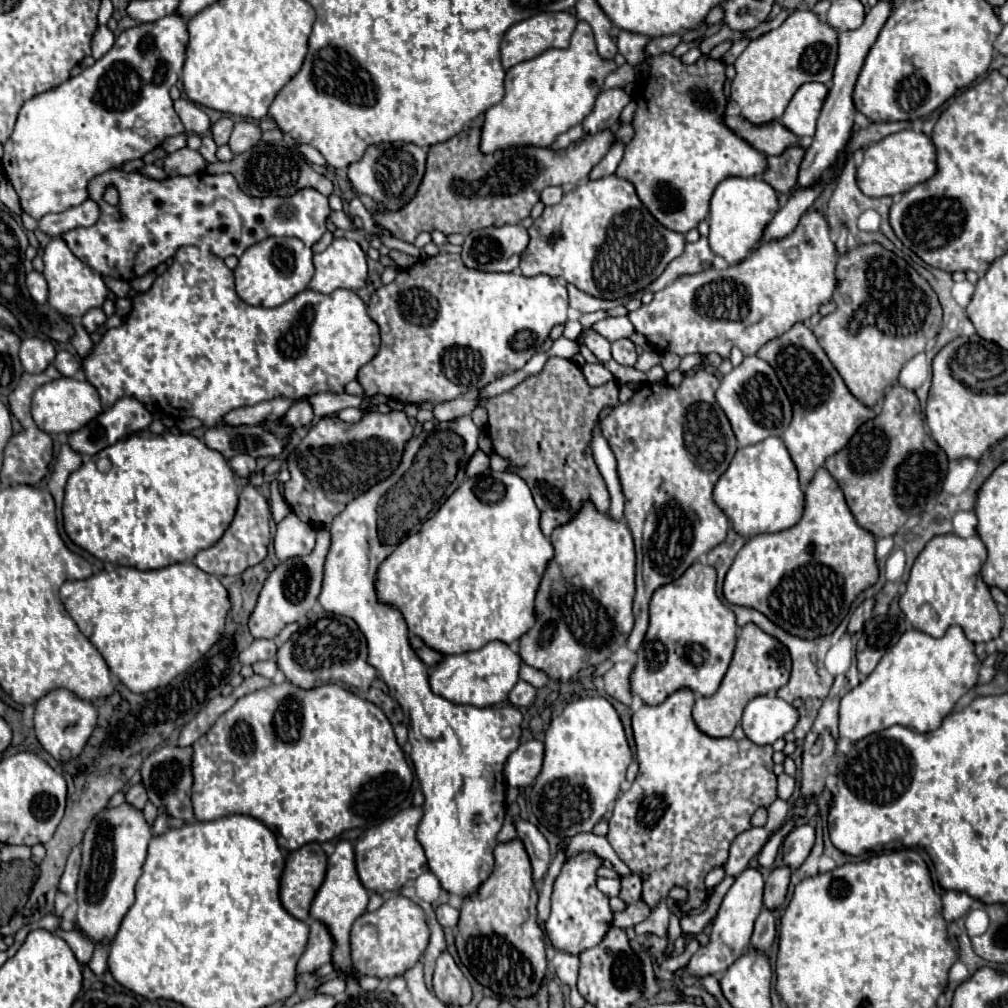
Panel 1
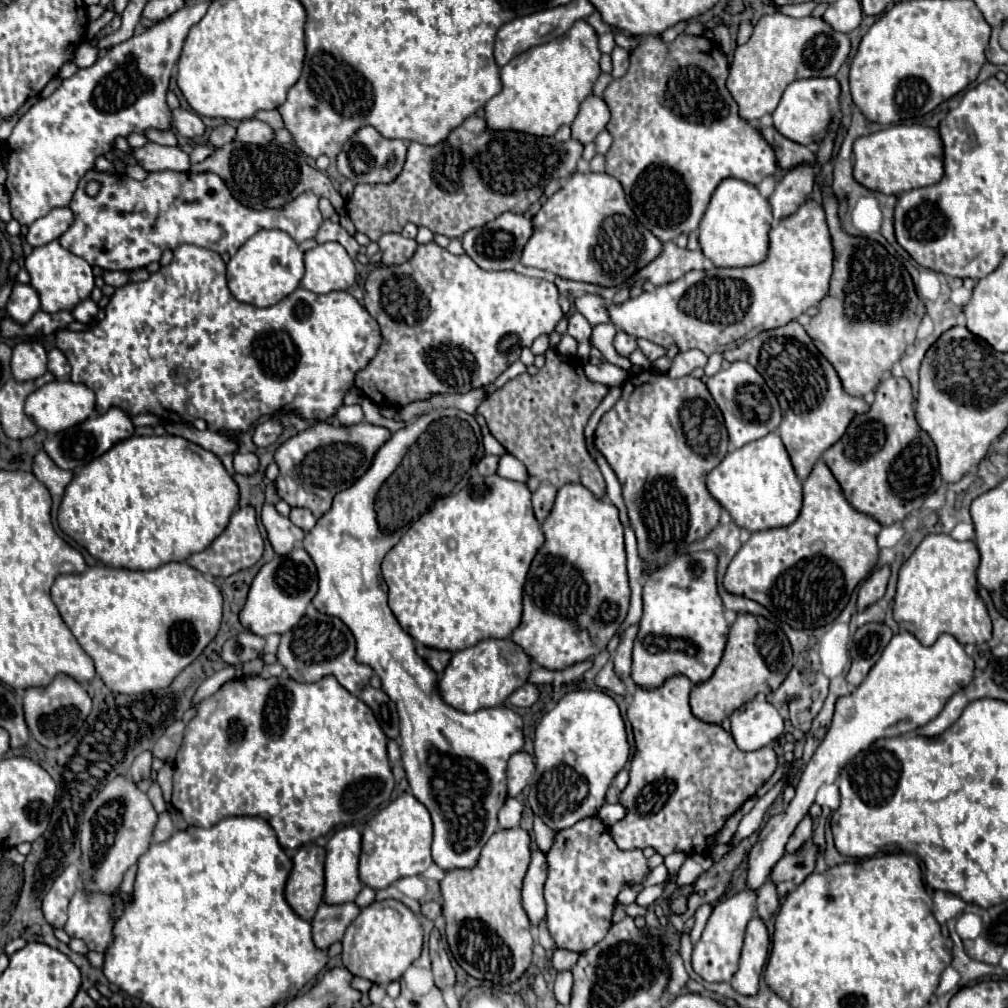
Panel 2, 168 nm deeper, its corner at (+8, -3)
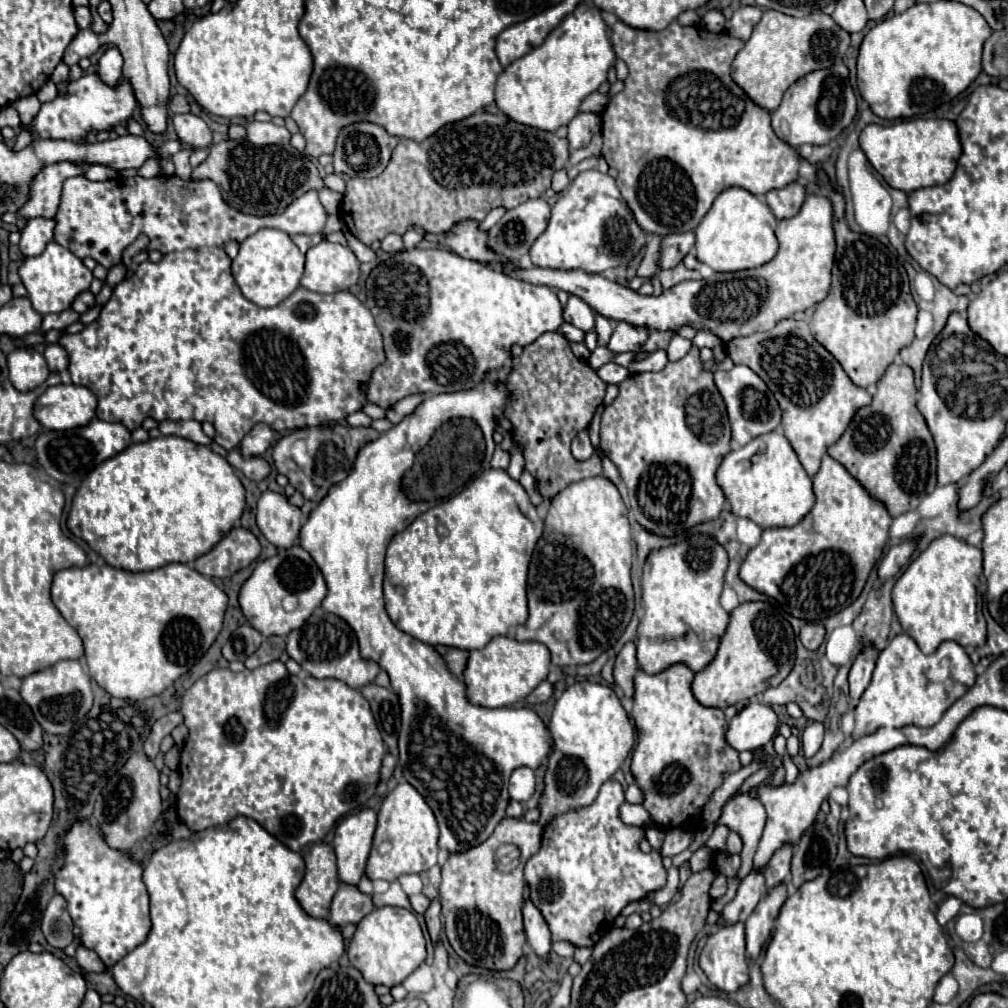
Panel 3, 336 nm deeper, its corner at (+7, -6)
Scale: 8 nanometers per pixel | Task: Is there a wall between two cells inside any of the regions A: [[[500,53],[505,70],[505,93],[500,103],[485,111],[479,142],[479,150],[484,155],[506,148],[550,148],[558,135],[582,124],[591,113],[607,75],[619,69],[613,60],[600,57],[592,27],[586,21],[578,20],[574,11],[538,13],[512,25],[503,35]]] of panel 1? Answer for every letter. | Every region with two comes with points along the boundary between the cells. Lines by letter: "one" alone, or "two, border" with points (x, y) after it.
A: two, border (579, 20), (565, 48), (548, 48), (505, 70)

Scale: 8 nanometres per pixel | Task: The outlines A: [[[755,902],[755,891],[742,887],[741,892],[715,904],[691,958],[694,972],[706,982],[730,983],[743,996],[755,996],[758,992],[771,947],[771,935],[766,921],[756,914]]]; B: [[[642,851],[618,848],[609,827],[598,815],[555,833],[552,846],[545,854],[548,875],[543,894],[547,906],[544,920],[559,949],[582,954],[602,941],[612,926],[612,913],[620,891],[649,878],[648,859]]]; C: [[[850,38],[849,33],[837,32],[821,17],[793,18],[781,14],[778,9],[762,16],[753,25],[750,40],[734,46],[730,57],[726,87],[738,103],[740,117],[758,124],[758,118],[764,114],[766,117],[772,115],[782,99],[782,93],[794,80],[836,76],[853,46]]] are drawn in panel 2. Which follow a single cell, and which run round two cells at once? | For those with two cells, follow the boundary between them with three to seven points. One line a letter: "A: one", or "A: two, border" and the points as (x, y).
A: two, border (755, 913), (746, 924), (738, 967), (729, 982)
B: one
C: one

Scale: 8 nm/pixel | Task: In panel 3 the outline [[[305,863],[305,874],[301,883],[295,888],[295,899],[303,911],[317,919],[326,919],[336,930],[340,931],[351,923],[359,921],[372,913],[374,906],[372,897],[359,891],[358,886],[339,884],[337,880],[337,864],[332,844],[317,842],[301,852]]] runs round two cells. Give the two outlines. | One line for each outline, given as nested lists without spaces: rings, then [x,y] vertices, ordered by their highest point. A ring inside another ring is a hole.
[[[317,842],[301,852],[305,874],[295,888],[295,899],[303,911],[317,919],[326,919],[332,899],[339,889],[337,864],[332,844]]]
[[[340,884],[332,899],[327,922],[340,931],[351,923],[359,921],[372,913],[374,906],[372,897],[359,891],[358,886]]]

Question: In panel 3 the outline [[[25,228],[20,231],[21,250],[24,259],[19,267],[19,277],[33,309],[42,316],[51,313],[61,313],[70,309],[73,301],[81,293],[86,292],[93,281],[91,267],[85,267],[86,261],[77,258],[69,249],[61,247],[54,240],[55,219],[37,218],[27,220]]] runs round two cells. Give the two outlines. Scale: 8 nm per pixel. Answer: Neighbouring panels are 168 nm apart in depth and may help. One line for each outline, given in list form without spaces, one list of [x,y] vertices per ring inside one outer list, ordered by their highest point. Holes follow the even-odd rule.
[[[37,218],[27,220],[25,228],[20,231],[19,250],[24,258],[41,255],[47,244],[54,241],[55,219]]]
[[[55,240],[47,244],[41,255],[26,257],[22,261],[23,264],[18,270],[20,280],[27,290],[33,309],[42,316],[70,309],[75,298],[90,288],[94,278],[91,267],[85,267],[86,261],[77,258]]]

